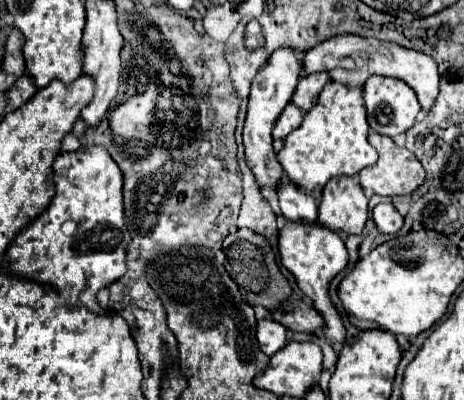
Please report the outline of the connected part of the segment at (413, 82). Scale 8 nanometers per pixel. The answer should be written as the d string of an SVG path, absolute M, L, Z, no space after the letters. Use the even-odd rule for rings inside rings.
M340 34L332 36L316 48L310 48L304 54L304 72L330 72L334 68L344 68L344 70L360 70L366 68L370 74L380 74L380 76L392 76L402 82L406 82L416 94L424 110L428 110L438 94L438 66L430 56L424 56L422 52L404 48L400 44L376 40L376 38L360 38L352 34Z

